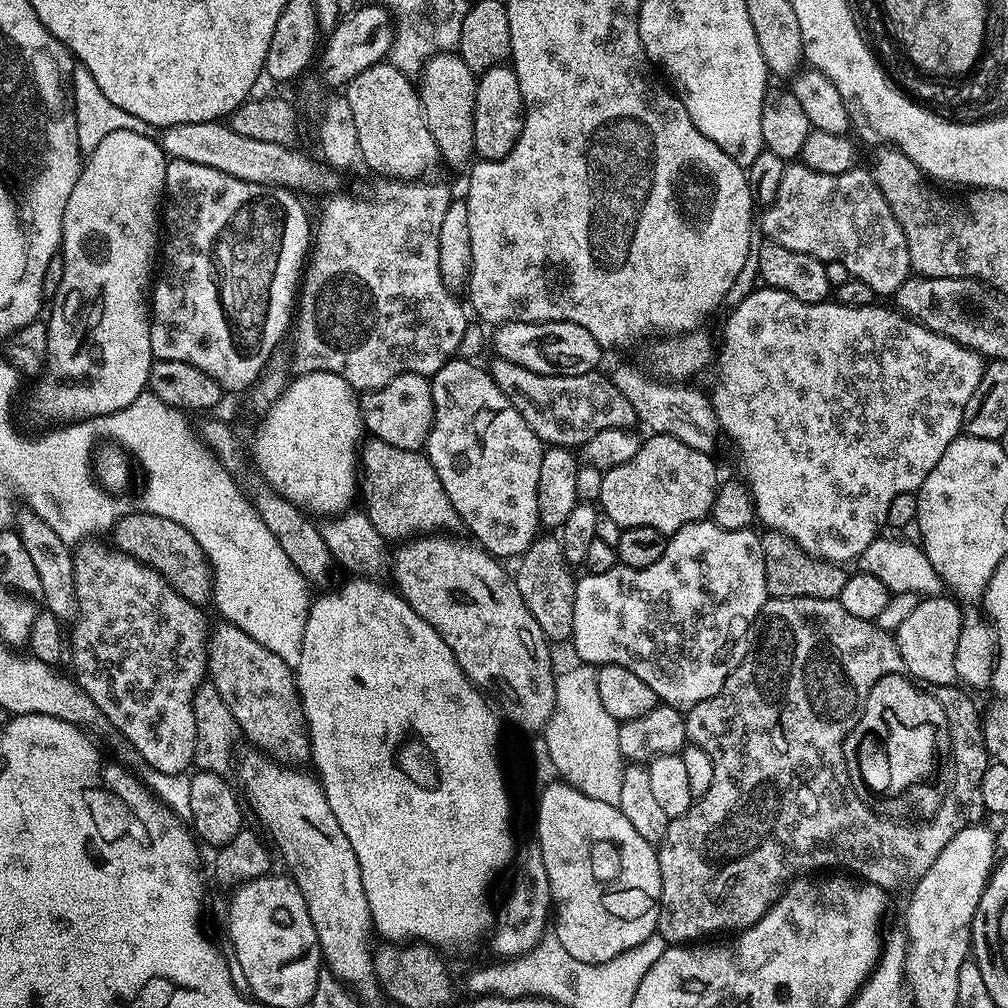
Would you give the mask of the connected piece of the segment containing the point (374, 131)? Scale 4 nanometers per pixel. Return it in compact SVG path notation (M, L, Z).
M381 62L362 70L362 74L355 76L346 86L346 97L358 132L359 159L366 167L399 180L421 177L427 173L424 171L438 160L434 134L430 134L430 126L426 126L426 118L420 105L420 93L417 85L408 80L411 79L396 69L391 62Z

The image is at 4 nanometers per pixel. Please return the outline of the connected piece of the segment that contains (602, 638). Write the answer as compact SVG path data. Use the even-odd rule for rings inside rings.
M705 518L703 520L695 520L692 524L687 524L679 528L677 532L671 533L667 537L668 545L662 554L662 558L658 558L658 562L654 562L654 566L646 566L645 568L625 568L617 566L606 570L606 574L594 574L588 572L584 577L580 576L576 581L576 593L574 594L574 626L572 637L570 639L570 646L576 651L577 661L583 662L585 665L599 666L602 664L613 664L614 666L626 666L626 670L634 670L634 674L638 674L638 678L642 678L642 682L646 682L646 686L650 686L650 690L654 690L657 701L668 704L672 708L679 708L687 710L698 706L698 702L706 702L710 698L714 698L714 694L718 694L718 690L722 690L722 686L726 682L726 678L730 678L730 674L744 661L746 655L746 648L743 648L744 639L748 636L748 631L753 631L754 625L757 623L758 617L764 604L770 599L768 595L768 587L766 586L766 562L762 558L762 542L760 536L755 533L752 528L743 528L742 530L726 530L722 526L713 524L711 519Z

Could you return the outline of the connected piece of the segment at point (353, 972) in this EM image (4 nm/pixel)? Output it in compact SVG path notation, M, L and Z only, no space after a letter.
M248 752L248 753L246 753L246 754L245 754L245 756L244 756L244 757L242 757L242 758L241 758L241 760L240 760L240 784L241 784L241 785L240 785L240 784L239 784L239 787L240 787L240 788L241 788L241 789L242 789L242 796L243 796L243 799L244 799L244 800L245 800L245 801L246 801L246 804L247 804L247 807L248 807L248 808L249 808L249 809L250 809L250 812L251 812L251 808L250 808L250 807L252 807L252 812L253 812L253 814L254 814L254 815L256 815L256 816L257 816L257 818L258 818L258 819L260 819L260 820L261 820L261 822L262 822L262 823L264 823L264 824L265 824L265 826L266 826L266 827L268 827L268 832L269 832L269 833L268 833L268 832L267 832L267 835L268 835L268 836L269 836L269 837L270 837L270 840L271 840L271 836L270 836L270 835L272 835L272 840L273 840L273 841L272 841L272 840L271 840L271 843L272 843L272 844L273 844L273 845L274 845L274 848L275 848L275 844L274 844L274 843L276 843L276 848L277 848L277 849L276 849L276 848L275 848L275 851L276 851L276 852L277 852L277 853L278 853L278 856L279 856L279 852L278 852L278 851L280 851L280 856L281 856L281 858L282 858L282 859L284 859L284 864L285 864L285 866L286 866L286 867L288 867L288 868L289 868L289 869L288 869L288 868L285 868L285 869L287 869L287 871L288 871L288 872L289 872L289 873L290 873L290 875L291 875L291 878L292 878L292 881L293 881L293 882L294 882L294 883L296 883L296 885L297 885L297 886L298 886L298 890L302 890L302 898L306 898L306 906L307 906L307 907L308 907L308 909L309 909L309 910L310 910L310 922L314 922L314 930L315 930L315 931L316 931L316 941L317 941L317 942L319 942L319 944L320 944L320 955L321 955L321 957L322 957L322 958L323 958L323 961L324 961L324 962L325 962L325 963L326 963L326 964L327 964L327 967L328 967L328 968L329 968L329 969L330 969L330 970L331 970L331 971L332 971L332 972L333 972L333 973L335 973L335 975L336 975L336 976L338 976L338 977L340 977L340 979L341 979L341 980L343 980L343 981L345 981L345 982L353 982L353 981L352 981L352 980L364 980L364 979L366 979L366 978L367 978L367 976L368 976L368 979L369 979L369 977L371 977L371 976L372 976L372 975L373 975L373 970L372 970L372 957L373 957L373 955L374 955L374 948L373 948L373 945L371 945L371 946L370 946L370 945L368 945L368 943L370 943L370 942L371 942L371 940L372 940L372 934L373 934L373 935L374 935L374 932L373 932L373 928L374 928L374 925L373 925L373 922L372 922L372 915L371 915L371 914L370 914L370 906L369 906L369 904L368 904L368 903L367 903L367 902L366 902L366 890L362 890L362 874L361 874L361 873L360 873L360 867L359 867L359 866L358 866L358 858L354 858L354 846L350 846L350 838L346 838L346 833L344 833L344 832L343 832L343 831L342 831L342 826L338 826L338 818L334 818L334 810L330 810L330 802L326 802L326 794L325 794L325 793L324 793L324 787L322 787L322 785L321 785L321 784L320 784L320 781L319 781L319 779L317 779L317 777L316 777L316 776L315 776L315 775L313 775L313 773L312 773L312 772L311 772L311 771L308 771L308 772L309 772L309 773L308 773L308 772L303 772L303 770L302 770L302 769L300 769L300 768L303 768L303 767L300 767L300 766L292 766L292 767L296 767L296 768L287 768L287 766L286 766L286 765L284 765L284 764L279 764L279 762L278 762L278 761L276 761L276 760L271 760L271 758L272 758L272 759L276 759L276 758L273 758L273 757L272 757L272 756L271 756L271 755L268 755L268 756L263 756L263 754L262 754L262 753L260 753L260 752Z

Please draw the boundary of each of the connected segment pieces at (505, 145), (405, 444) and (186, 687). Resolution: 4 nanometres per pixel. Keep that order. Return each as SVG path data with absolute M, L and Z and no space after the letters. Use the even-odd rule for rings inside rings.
M507 63L479 73L474 98L474 152L481 160L501 160L514 150L524 125L524 99L516 71Z
M413 372L398 374L386 386L368 390L359 397L360 418L365 429L368 428L375 439L390 442L398 450L421 451L427 445L432 429L434 400L432 381L429 377Z
M96 542L81 543L74 552L74 582L80 602L76 634L70 638L71 651L76 651L75 679L98 706L101 717L132 743L145 765L158 770L164 778L187 773L196 758L192 699L196 688L206 680L210 626L204 622L200 613L203 611L182 598L153 568L139 564L107 543L92 543Z

